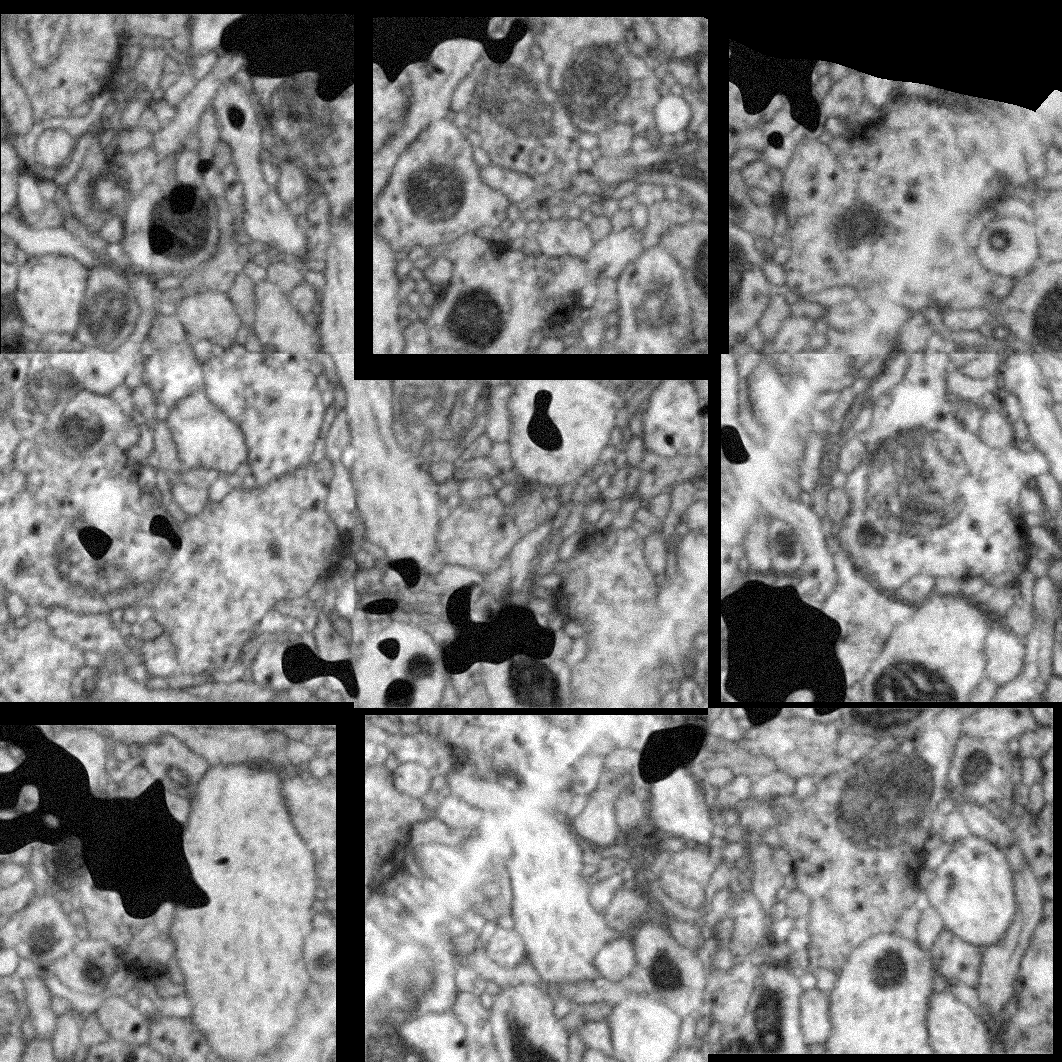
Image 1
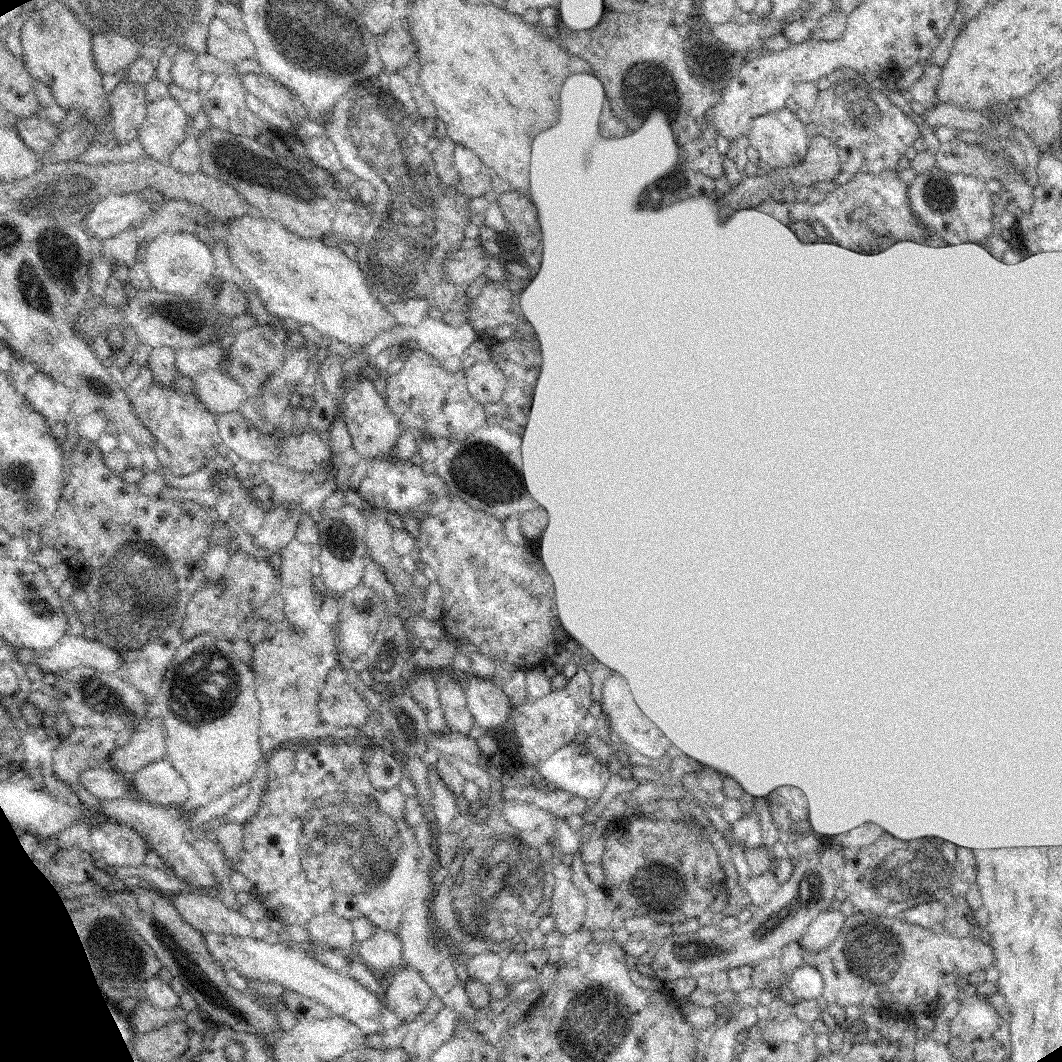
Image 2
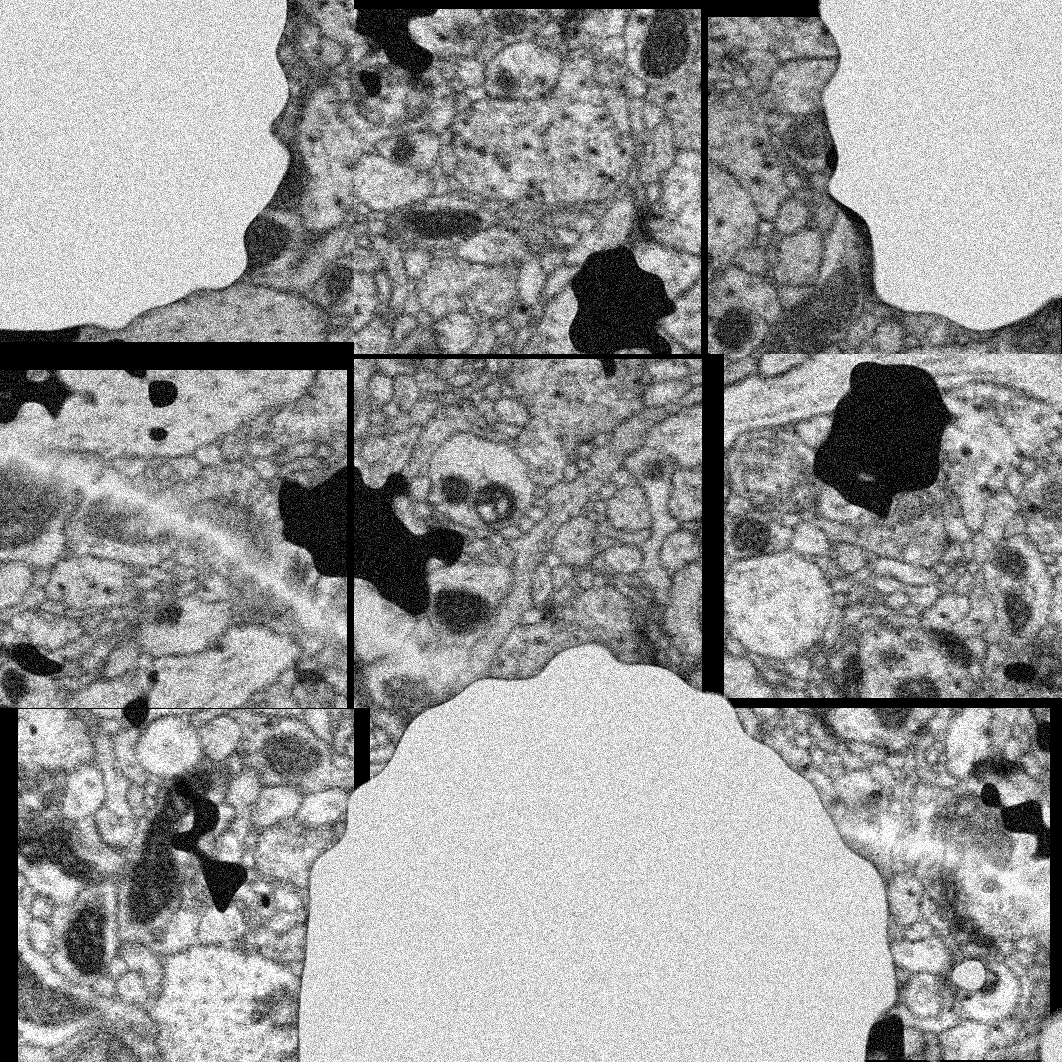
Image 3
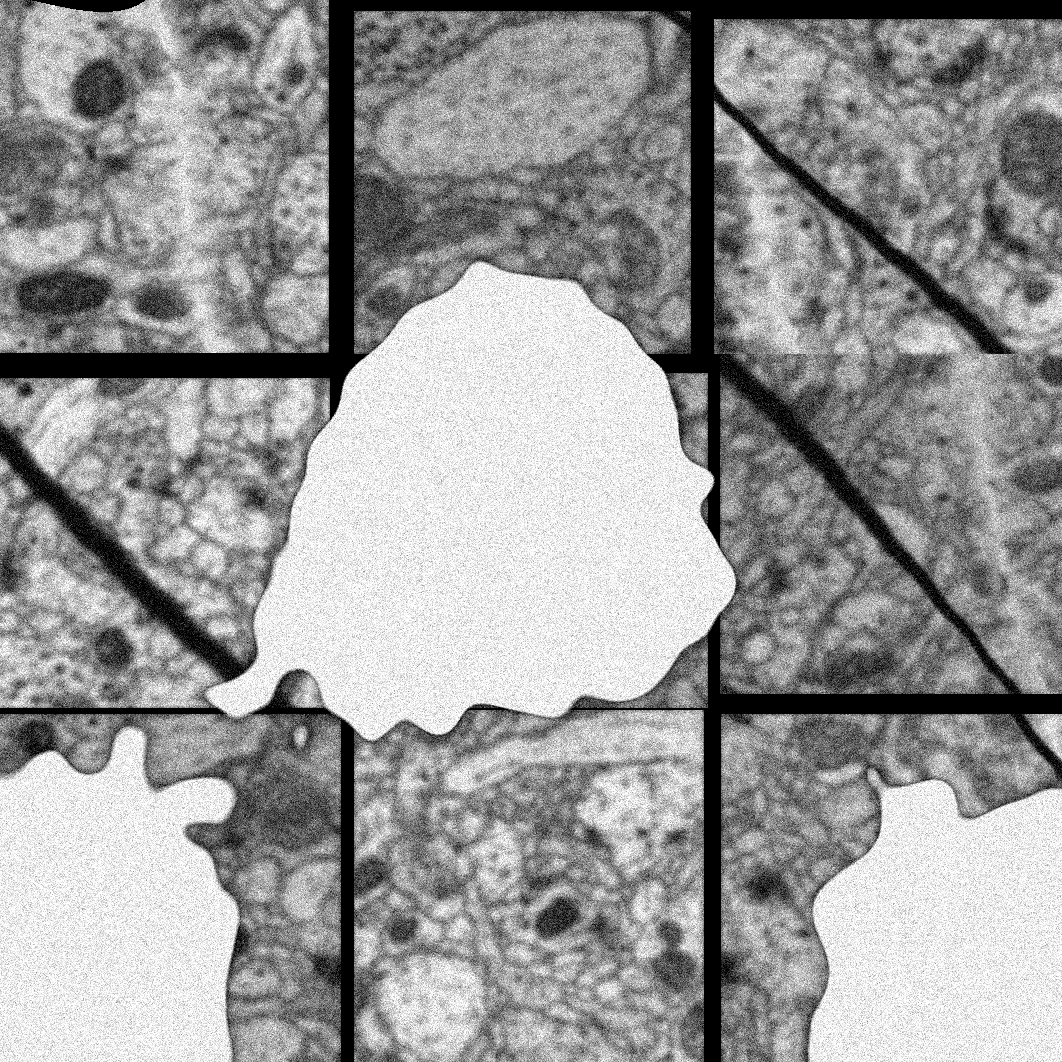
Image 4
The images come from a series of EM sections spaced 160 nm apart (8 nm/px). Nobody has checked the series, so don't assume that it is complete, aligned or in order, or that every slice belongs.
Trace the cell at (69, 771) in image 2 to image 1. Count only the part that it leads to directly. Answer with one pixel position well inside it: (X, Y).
(1010, 718)

